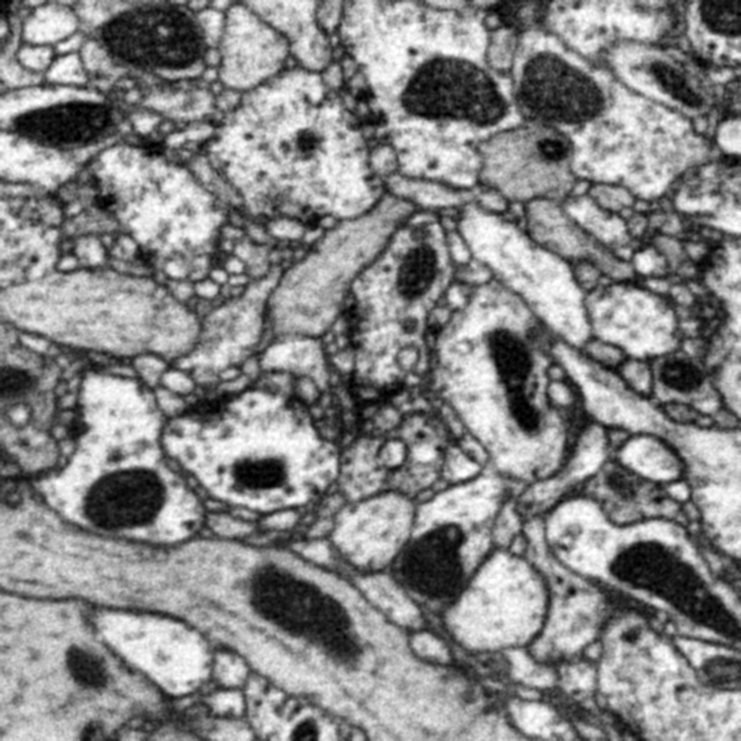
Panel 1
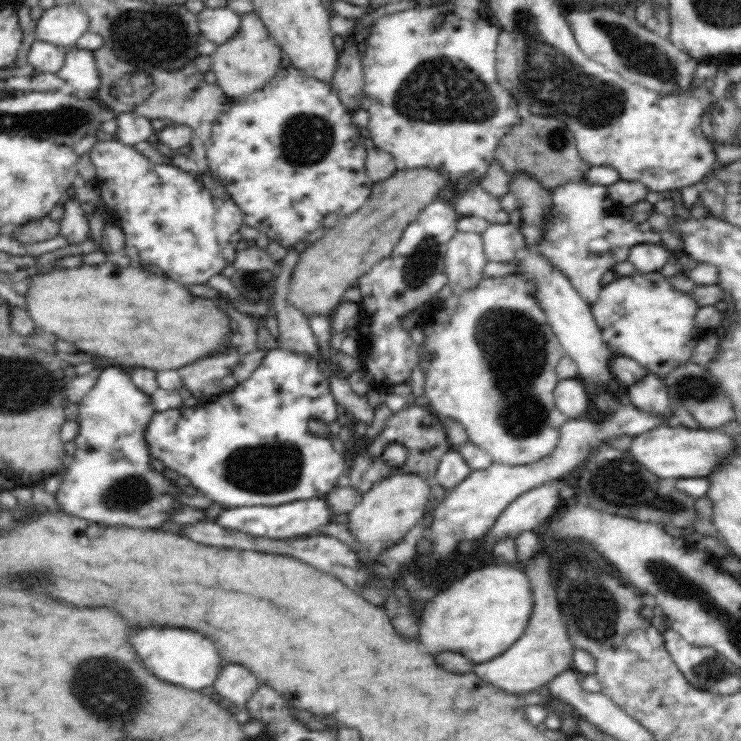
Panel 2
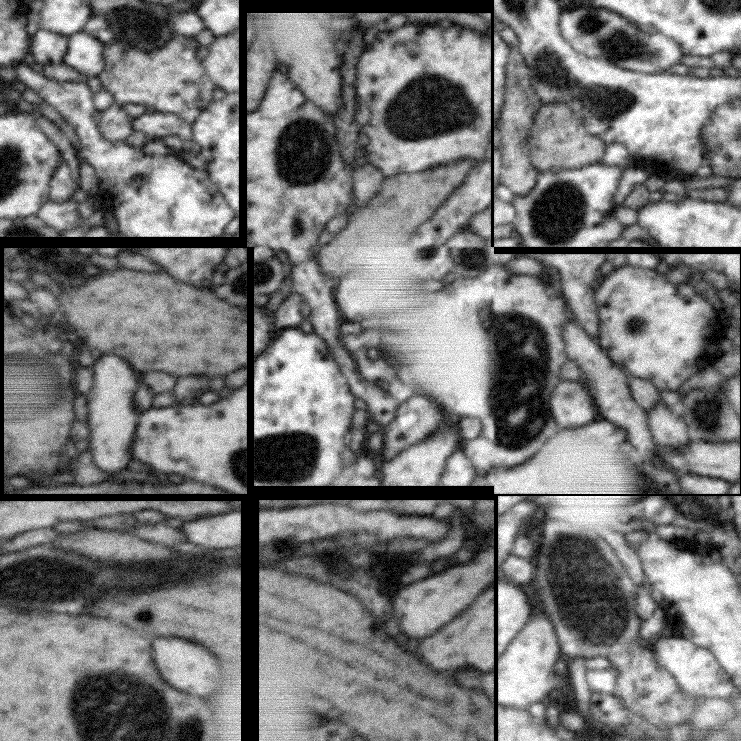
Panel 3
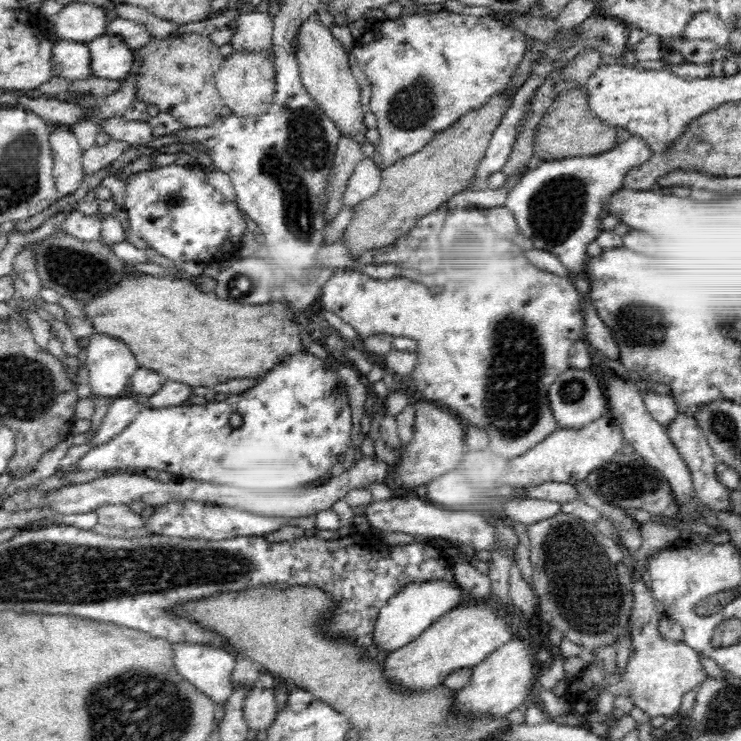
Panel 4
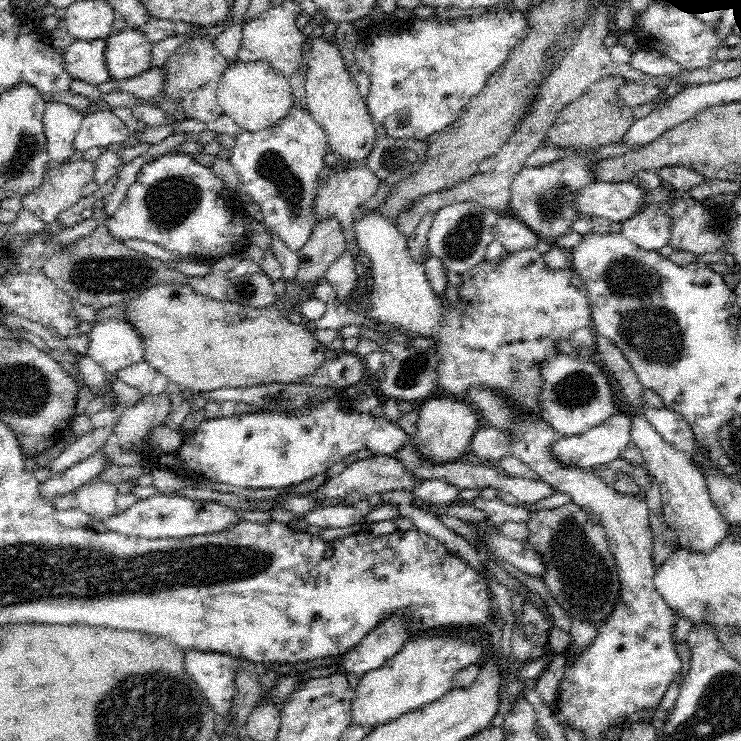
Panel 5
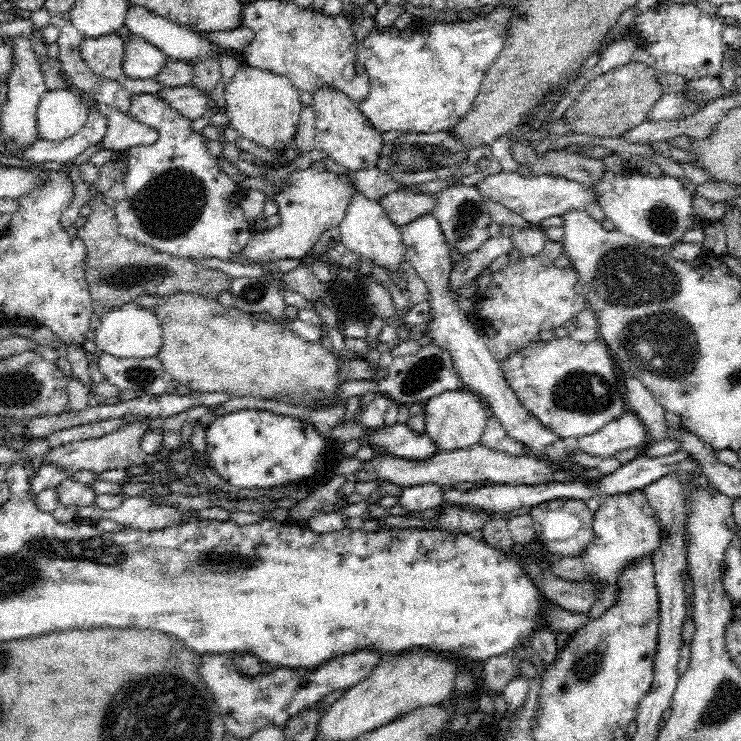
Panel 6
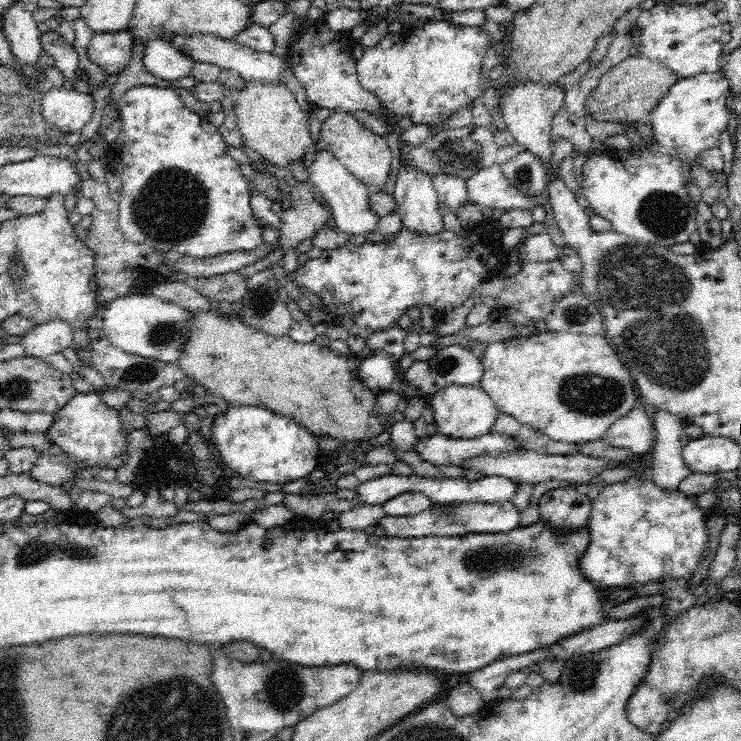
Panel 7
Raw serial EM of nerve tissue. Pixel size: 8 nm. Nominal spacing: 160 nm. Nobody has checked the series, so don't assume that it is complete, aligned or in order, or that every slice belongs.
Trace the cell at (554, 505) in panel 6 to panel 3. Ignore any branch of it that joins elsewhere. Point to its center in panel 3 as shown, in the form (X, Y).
(593, 600)

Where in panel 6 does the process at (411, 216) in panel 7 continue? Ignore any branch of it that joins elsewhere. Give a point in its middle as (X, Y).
(452, 329)

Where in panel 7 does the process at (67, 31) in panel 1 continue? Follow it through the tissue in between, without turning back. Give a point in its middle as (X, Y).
(112, 11)

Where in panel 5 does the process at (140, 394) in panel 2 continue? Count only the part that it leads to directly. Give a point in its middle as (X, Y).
(113, 344)

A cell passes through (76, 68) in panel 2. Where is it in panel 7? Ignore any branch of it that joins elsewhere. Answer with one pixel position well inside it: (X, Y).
(163, 60)

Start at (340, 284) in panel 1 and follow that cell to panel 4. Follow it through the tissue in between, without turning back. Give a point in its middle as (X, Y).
(412, 187)

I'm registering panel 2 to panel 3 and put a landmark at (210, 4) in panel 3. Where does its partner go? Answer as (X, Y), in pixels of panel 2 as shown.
(218, 14)

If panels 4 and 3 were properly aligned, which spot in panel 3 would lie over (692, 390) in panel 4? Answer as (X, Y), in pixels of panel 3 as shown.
(690, 396)

